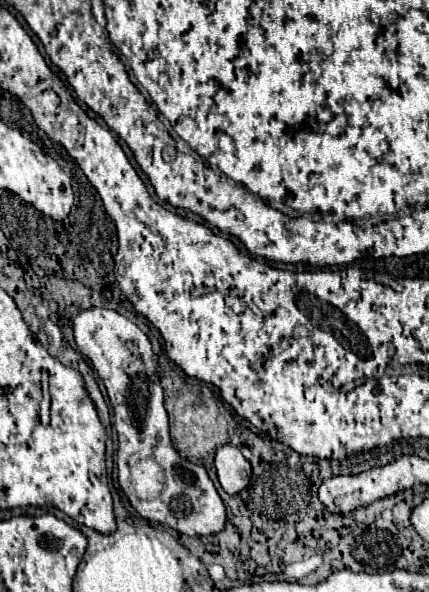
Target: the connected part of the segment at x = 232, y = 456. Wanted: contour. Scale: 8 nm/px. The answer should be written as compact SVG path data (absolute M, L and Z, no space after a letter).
M229 443L225 447L219 447L215 455L215 467L217 467L219 483L225 489L225 493L235 495L249 485L251 463L243 457L239 447Z

